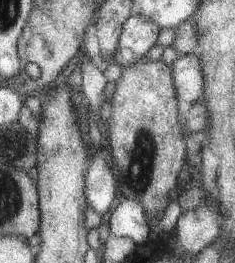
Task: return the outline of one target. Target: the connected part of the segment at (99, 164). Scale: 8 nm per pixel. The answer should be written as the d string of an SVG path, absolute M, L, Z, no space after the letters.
M99 154L91 159L85 174L85 199L88 206L98 214L111 209L116 193L116 177L109 157Z

